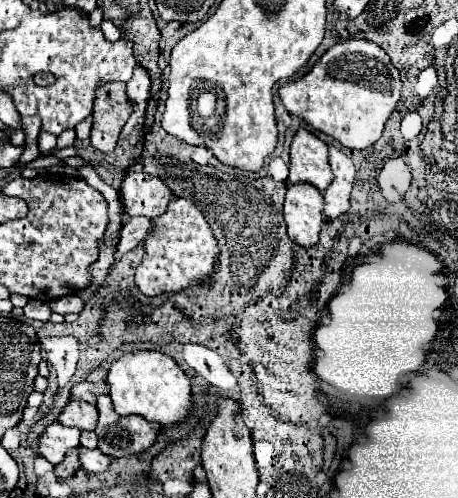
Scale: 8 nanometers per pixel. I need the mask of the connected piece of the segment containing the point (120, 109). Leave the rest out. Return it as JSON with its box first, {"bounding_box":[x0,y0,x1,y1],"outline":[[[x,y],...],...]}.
{"bounding_box":[90,83,134,153],"outline":[[[104,83],[96,89],[94,99],[94,125],[90,133],[92,145],[102,153],[112,153],[118,141],[118,135],[132,115],[134,107],[126,95],[126,83]]]}

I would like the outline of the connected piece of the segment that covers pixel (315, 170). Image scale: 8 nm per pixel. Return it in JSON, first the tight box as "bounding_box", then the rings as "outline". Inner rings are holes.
{"bounding_box":[290,129,332,191],"outline":[[[298,129],[290,145],[290,183],[312,183],[324,191],[332,181],[328,145],[308,129]]]}

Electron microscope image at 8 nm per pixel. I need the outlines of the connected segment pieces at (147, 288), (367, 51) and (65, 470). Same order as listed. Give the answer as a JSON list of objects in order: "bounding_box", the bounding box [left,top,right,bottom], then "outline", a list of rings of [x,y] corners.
[{"bounding_box":[136,197,218,297],"outline":[[[176,197],[162,215],[152,219],[152,231],[144,239],[144,259],[136,269],[136,287],[148,297],[182,291],[188,285],[208,281],[216,257],[218,245],[204,213],[192,201]]]},{"bounding_box":[278,39,400,149],"outline":[[[348,39],[330,47],[306,75],[284,83],[278,93],[288,113],[302,117],[308,125],[338,139],[342,145],[350,149],[366,149],[380,139],[384,123],[400,99],[400,89],[400,73],[378,45],[366,39]]]},{"bounding_box":[54,449,80,479],"outline":[[[70,449],[70,451],[66,453],[64,461],[62,461],[58,467],[54,467],[54,475],[56,475],[56,477],[60,477],[60,479],[66,479],[66,477],[74,475],[74,471],[76,471],[76,469],[80,469],[78,453],[76,453],[76,449]]]}]

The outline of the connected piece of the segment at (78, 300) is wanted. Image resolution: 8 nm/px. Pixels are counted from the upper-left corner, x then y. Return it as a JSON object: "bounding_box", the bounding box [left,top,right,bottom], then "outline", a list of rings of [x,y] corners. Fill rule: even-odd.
{"bounding_box":[48,295,82,315],"outline":[[[64,295],[64,297],[58,297],[58,299],[52,299],[48,301],[50,309],[54,313],[60,313],[60,315],[66,315],[66,313],[80,313],[82,311],[82,297],[80,295]]]}

